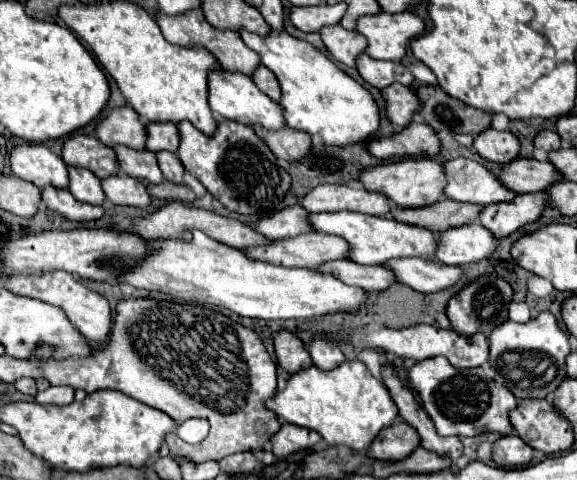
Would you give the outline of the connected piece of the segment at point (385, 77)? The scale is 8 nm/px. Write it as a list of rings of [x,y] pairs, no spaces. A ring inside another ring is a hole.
[[[362,54],[358,58],[358,72],[360,76],[370,84],[370,86],[376,86],[376,88],[388,88],[392,86],[394,82],[398,84],[404,84],[404,86],[414,86],[416,78],[412,76],[412,72],[402,66],[400,62],[386,62],[386,60],[376,60],[376,58],[370,58],[368,54]]]

